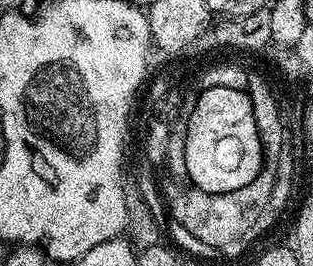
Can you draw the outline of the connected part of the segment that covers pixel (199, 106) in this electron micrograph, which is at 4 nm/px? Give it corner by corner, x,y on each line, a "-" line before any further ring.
227,84
219,85
219,86
209,86
202,90
203,94
200,95
199,98
195,101
195,106
191,109
191,117
188,116
186,118
187,123
187,138
185,139
185,169
186,176
189,179
190,184
197,189
200,189
203,192
207,193
223,193
227,191
243,191
251,186
253,181
257,178
259,172
262,171
265,166
265,160
262,149
262,141
259,138
258,133
258,123
256,121
257,111
255,111
254,107
251,106
253,104
253,98
243,89
234,89
233,87
229,87

